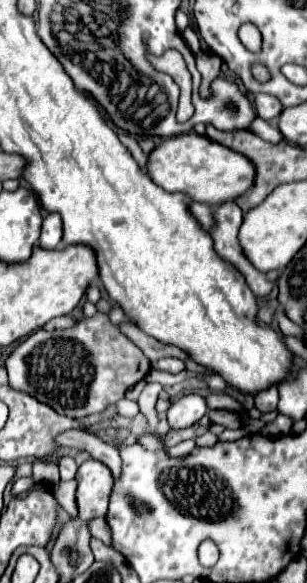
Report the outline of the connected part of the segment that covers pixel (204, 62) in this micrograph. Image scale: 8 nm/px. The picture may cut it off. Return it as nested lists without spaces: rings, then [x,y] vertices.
[[[202,50],[198,54],[194,54],[194,58],[196,58],[196,68],[202,74],[200,95],[202,98],[208,98],[211,95],[210,84],[220,74],[222,60],[214,52],[202,52]]]

